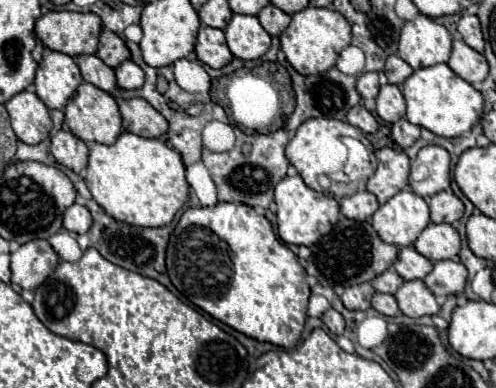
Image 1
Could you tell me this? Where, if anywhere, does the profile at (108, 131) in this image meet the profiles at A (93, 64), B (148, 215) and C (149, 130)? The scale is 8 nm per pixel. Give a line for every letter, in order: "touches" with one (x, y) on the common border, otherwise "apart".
A: touches (97, 86)
B: touches (106, 143)
C: touches (121, 118)

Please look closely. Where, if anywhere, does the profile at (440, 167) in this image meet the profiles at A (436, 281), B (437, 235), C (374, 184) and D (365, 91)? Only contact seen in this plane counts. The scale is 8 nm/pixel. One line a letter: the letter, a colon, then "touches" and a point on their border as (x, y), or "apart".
A: apart
B: apart
C: touches (409, 173)
D: apart

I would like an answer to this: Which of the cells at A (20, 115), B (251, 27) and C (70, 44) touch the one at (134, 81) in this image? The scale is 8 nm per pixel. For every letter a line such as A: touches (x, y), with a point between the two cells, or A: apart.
A: apart
B: apart
C: apart

